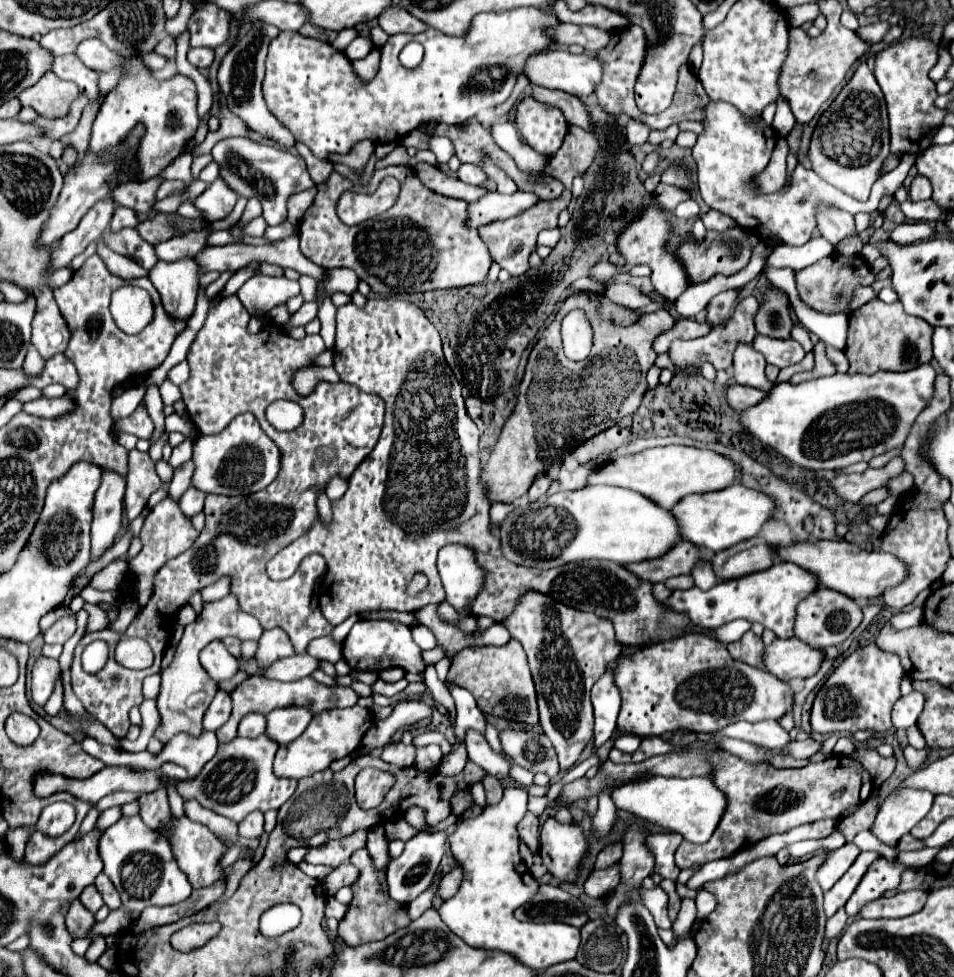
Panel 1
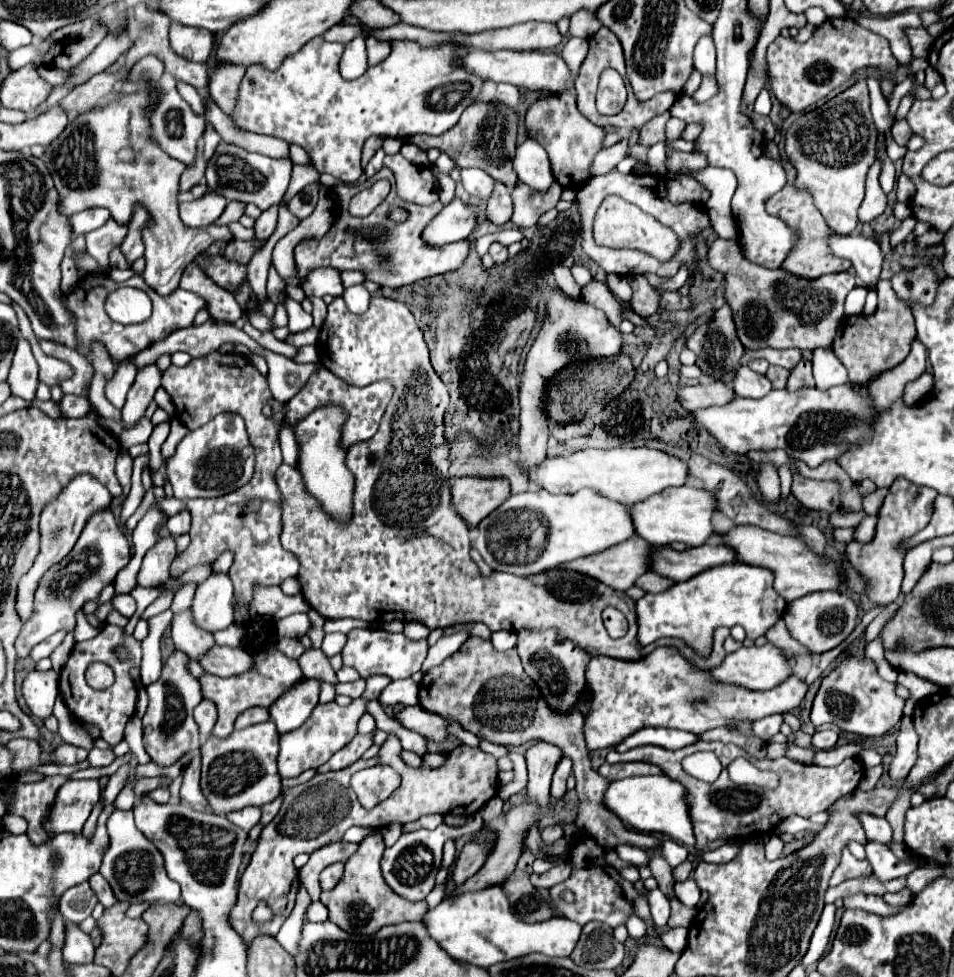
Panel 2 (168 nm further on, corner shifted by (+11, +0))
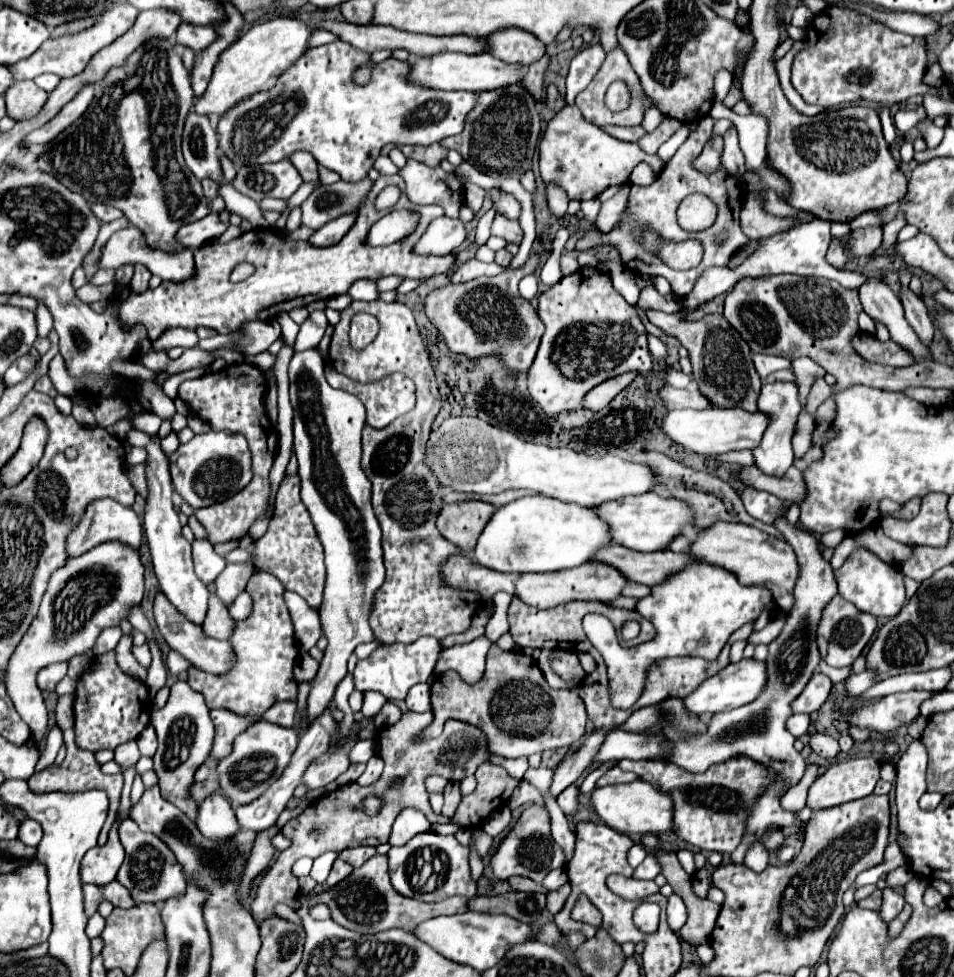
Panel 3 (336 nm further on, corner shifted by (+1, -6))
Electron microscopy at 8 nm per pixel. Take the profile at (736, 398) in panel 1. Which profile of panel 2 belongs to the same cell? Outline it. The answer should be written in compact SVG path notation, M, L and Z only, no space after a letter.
M720 380L702 382L696 386L682 386L678 390L678 402L686 410L722 406L722 404L728 404L732 398L734 398L732 386L726 382L720 382Z

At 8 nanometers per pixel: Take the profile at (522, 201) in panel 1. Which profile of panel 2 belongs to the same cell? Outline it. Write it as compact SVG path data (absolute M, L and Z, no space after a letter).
M454 198L452 204L444 206L424 228L422 240L430 246L442 246L468 238L476 226L476 210Z

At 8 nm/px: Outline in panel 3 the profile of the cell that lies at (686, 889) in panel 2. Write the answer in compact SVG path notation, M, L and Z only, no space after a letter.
M702 868L692 876L692 890L698 898L708 898L708 890L710 890L710 876L708 870Z

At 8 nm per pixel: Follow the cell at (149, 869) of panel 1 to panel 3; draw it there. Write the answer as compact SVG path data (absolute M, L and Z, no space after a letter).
M126 818L122 822L120 834L122 834L122 846L126 850L126 858L116 874L116 880L130 890L136 904L140 902L158 904L158 902L166 902L168 898L178 898L184 894L186 880L182 876L182 868L176 862L172 850L160 838L142 832L136 826L136 822L132 822L132 818Z

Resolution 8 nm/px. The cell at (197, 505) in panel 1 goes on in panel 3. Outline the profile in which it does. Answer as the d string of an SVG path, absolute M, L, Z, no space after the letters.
M196 538L192 542L192 556L194 556L194 566L196 566L196 576L204 582L204 586L214 582L216 576L226 566L226 560L212 550L212 544L208 540Z

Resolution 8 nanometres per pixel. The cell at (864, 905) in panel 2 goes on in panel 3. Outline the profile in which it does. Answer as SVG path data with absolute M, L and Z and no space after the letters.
M876 890L876 892L870 894L868 898L860 900L858 906L860 906L860 908L868 908L868 910L880 910L880 906L882 906L882 892Z

